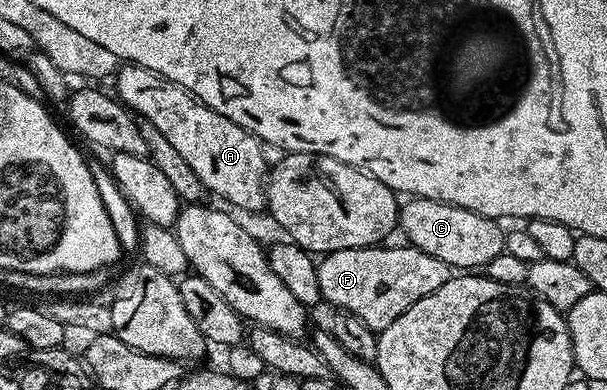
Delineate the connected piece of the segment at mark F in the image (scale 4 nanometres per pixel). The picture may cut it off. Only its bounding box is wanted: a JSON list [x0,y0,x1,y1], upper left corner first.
[317,246,452,333]

